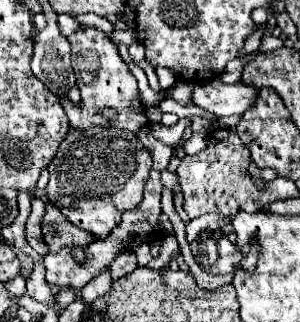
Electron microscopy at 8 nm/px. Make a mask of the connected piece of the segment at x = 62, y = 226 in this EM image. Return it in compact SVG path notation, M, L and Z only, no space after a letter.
M48 202L48 212L46 216L42 218L44 224L44 240L48 242L50 250L56 252L62 244L66 246L76 246L76 258L78 262L84 260L84 254L80 250L80 246L86 246L88 242L92 242L92 234L88 234L86 230L80 230L76 226L72 226L70 222L66 222L66 218L56 210L56 206L52 202Z

